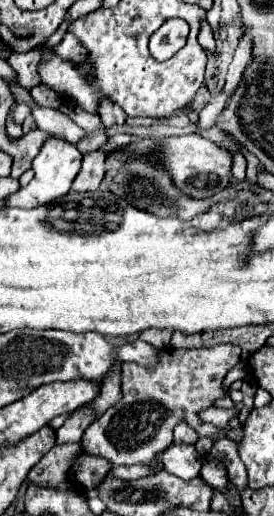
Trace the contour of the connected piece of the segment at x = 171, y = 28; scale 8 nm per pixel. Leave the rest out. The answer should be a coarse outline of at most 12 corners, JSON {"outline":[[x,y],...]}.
{"outline":[[170,18],[152,34],[150,54],[168,60],[186,44],[188,24]]}

